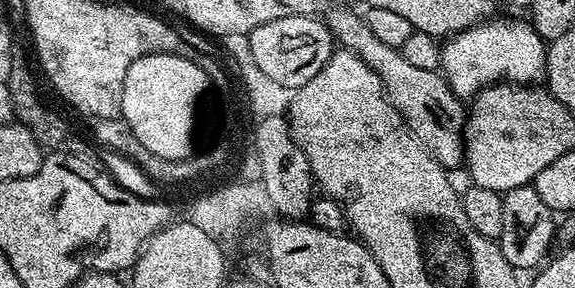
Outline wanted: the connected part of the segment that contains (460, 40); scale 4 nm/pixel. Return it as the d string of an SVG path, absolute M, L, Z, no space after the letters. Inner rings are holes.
M492 17L485 20L483 23L478 23L477 25L473 25L469 29L465 29L461 33L457 33L456 35L450 36L442 44L441 50L439 52L439 65L441 68L441 74L444 79L447 80L447 84L451 86L453 89L453 93L458 95L460 99L467 101L472 97L479 94L479 92L484 91L486 87L493 87L496 83L514 83L516 85L535 85L540 82L547 74L547 48L548 44L535 32L533 28L531 28L530 22L521 20L519 17L511 17L515 19L499 19L500 17Z

